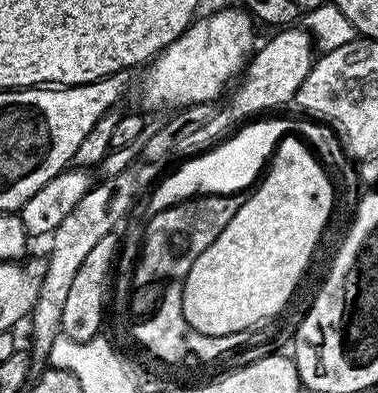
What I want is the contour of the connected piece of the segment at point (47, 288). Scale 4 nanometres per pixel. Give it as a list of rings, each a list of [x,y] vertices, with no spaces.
[[[133,169],[120,172],[120,176],[95,181],[89,192],[80,196],[80,204],[72,208],[64,220],[50,235],[50,252],[46,254],[46,270],[40,282],[39,294],[30,313],[32,320],[32,344],[28,349],[31,375],[42,374],[49,365],[48,358],[57,338],[61,337],[64,303],[68,300],[73,279],[80,270],[88,253],[96,243],[113,233],[118,222],[129,212],[130,205],[138,198],[138,178]]]

